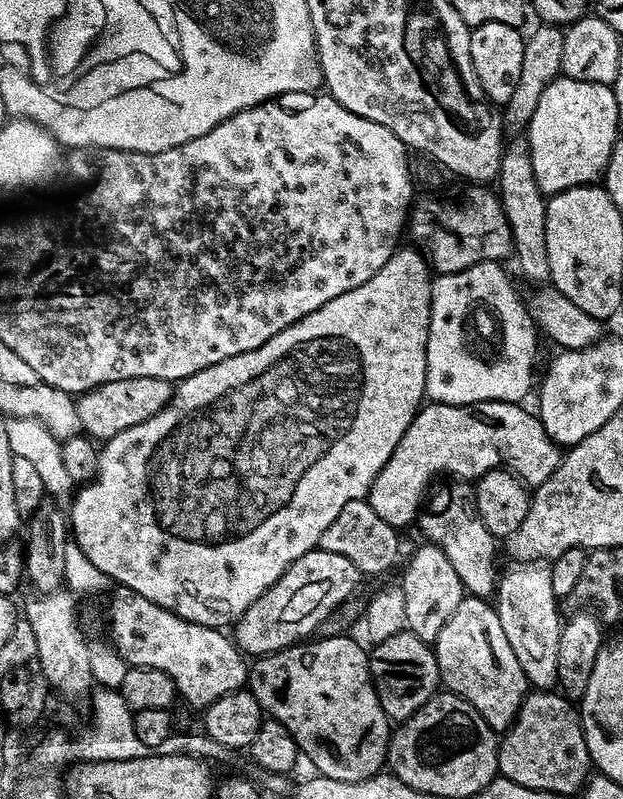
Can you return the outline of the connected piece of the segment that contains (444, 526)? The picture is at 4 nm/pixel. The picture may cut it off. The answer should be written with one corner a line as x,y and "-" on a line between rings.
468,482
453,483
452,497
441,512
421,515
418,525
424,531
423,539
430,544
436,544
444,549
446,558
450,558
450,566
458,573
465,593
481,598
488,598
496,591
498,583
498,568
496,572
497,537
486,530
482,518
476,509
474,488

